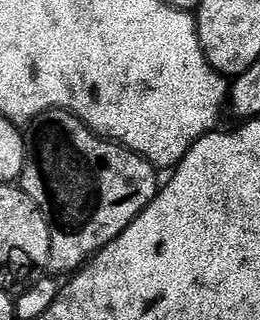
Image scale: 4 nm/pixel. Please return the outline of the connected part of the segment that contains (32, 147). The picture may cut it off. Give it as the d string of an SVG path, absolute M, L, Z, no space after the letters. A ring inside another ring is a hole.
M49 110L29 123L26 136L26 163L20 188L40 208L50 225L50 268L54 276L73 275L95 254L112 244L148 208L160 189L159 171L146 158L119 146L117 142L89 130L75 114L67 110Z

